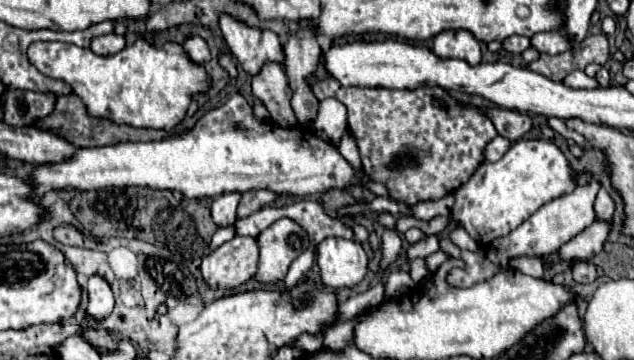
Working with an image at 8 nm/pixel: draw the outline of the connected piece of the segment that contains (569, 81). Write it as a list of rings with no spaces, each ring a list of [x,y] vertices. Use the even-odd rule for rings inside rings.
[[[574,70],[572,74],[568,74],[568,76],[564,78],[564,84],[570,86],[570,88],[588,88],[588,90],[592,90],[592,88],[602,88],[596,78],[590,78],[590,76],[588,76],[586,72],[582,72],[582,70]]]

